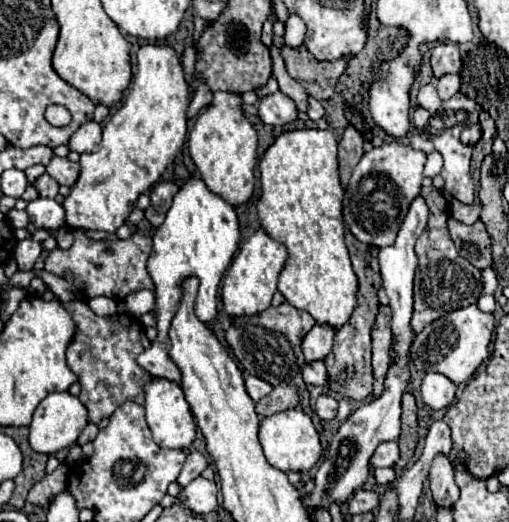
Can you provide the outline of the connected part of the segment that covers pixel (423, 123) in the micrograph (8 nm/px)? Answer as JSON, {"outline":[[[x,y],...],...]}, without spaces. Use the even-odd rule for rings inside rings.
{"outline":[[[457,92],[453,98],[445,100],[435,114],[427,112],[421,106],[413,112],[413,124],[415,124],[417,132],[421,136],[425,136],[427,140],[431,140],[435,144],[435,150],[445,160],[443,170],[441,170],[441,176],[445,178],[445,190],[449,190],[453,194],[453,198],[457,198],[463,204],[473,204],[473,180],[471,180],[471,166],[469,166],[471,164],[471,146],[463,146],[459,142],[459,134],[465,126],[479,122],[479,112],[481,112],[481,106],[477,102],[473,102],[471,98],[467,98],[463,92]]]}

